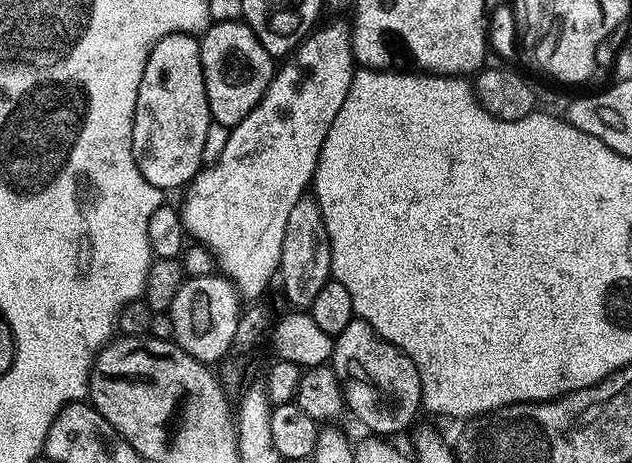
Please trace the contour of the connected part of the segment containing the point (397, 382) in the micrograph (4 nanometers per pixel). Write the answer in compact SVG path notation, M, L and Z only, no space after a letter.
M353 318L342 333L335 336L332 344L332 358L330 366L335 371L340 388L344 391L344 401L347 410L352 411L352 415L364 427L369 427L369 432L380 437L392 437L399 431L404 431L416 419L416 414L421 414L422 385L418 377L418 369L414 369L414 361L406 357L390 341L386 341L380 336L365 319Z

